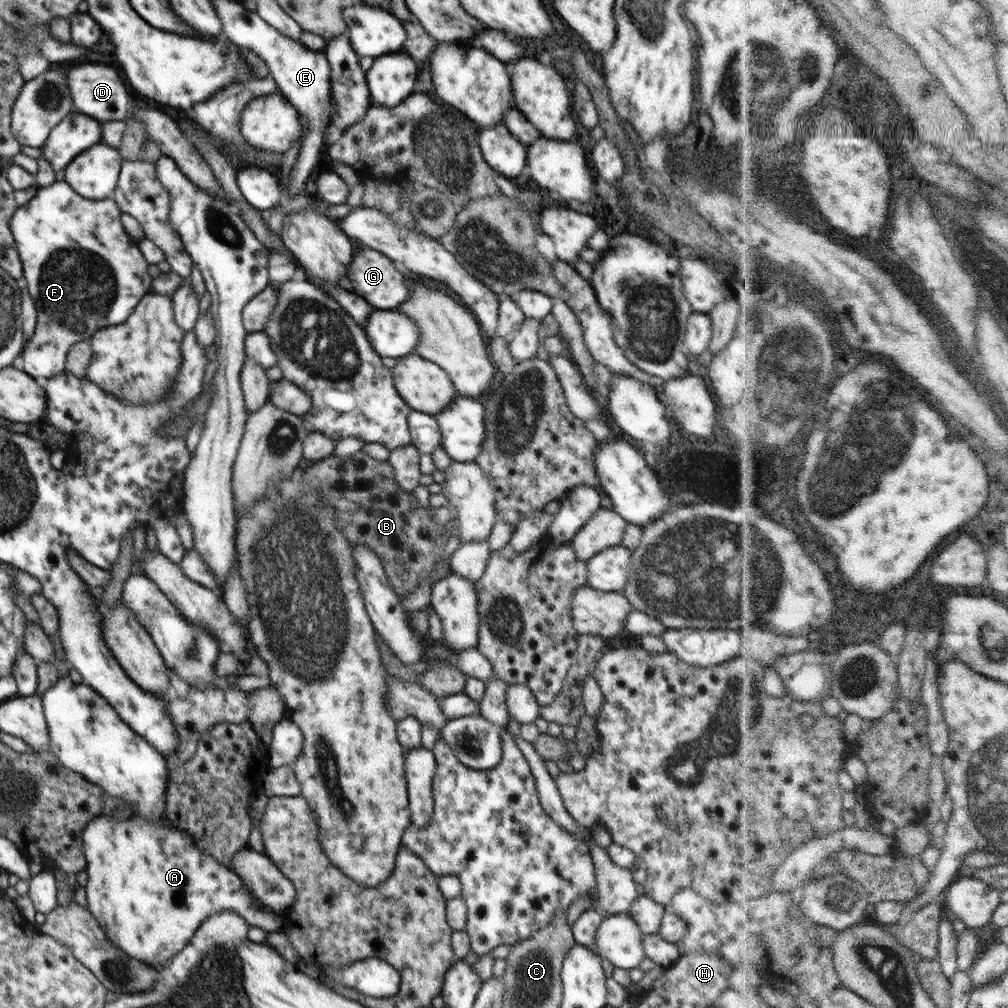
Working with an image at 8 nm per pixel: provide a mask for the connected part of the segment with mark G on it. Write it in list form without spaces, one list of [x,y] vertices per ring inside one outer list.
[[[364,248],[362,252],[354,253],[347,277],[356,289],[354,293],[366,299],[375,309],[394,311],[398,305],[410,298],[402,272],[398,272],[393,262],[376,250]]]

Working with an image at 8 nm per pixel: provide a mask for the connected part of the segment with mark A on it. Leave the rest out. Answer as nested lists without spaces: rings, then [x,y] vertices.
[[[103,814],[91,820],[81,834],[88,876],[85,889],[89,911],[106,938],[130,958],[151,966],[165,965],[187,945],[205,918],[222,909],[238,911],[250,926],[258,926],[268,933],[282,933],[286,929],[281,914],[253,904],[243,879],[195,846],[185,830],[178,830],[166,819],[157,824],[139,816],[116,816]]]

